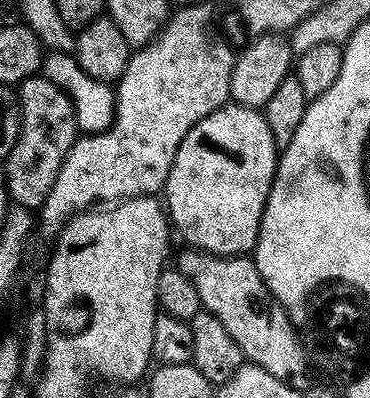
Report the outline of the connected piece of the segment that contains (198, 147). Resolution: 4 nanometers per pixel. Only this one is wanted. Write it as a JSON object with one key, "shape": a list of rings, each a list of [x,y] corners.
{"shape":[[[238,103],[218,109],[209,119],[197,123],[193,131],[181,143],[181,151],[173,163],[173,171],[167,180],[165,204],[174,228],[192,241],[196,250],[212,253],[215,257],[242,257],[254,254],[259,247],[263,216],[269,203],[269,195],[275,186],[279,170],[281,146],[266,116],[260,110],[246,109]]]}

